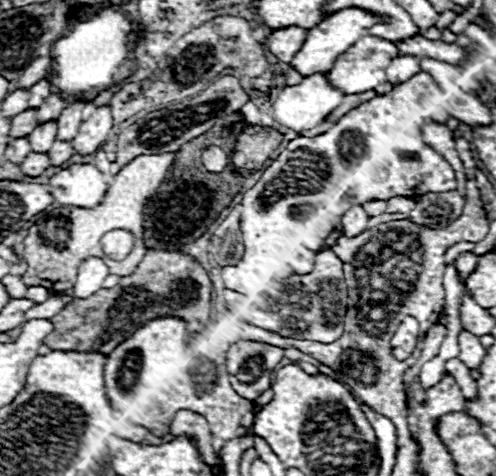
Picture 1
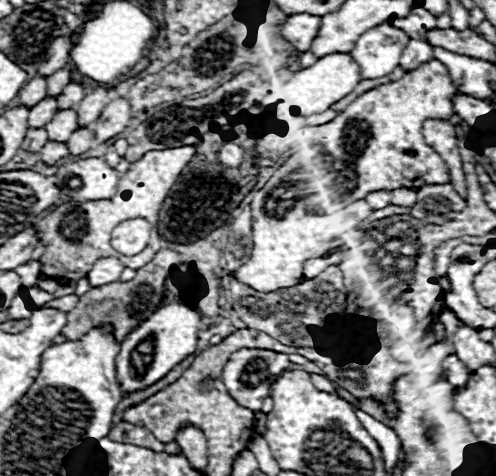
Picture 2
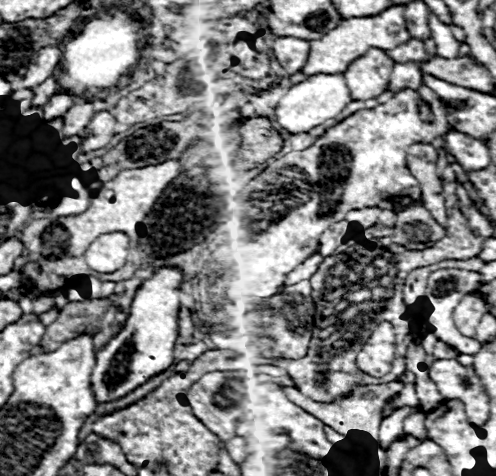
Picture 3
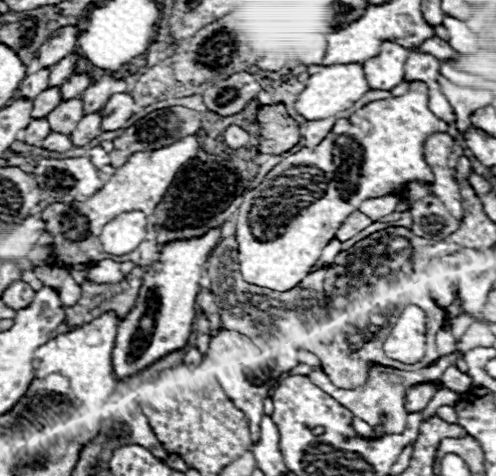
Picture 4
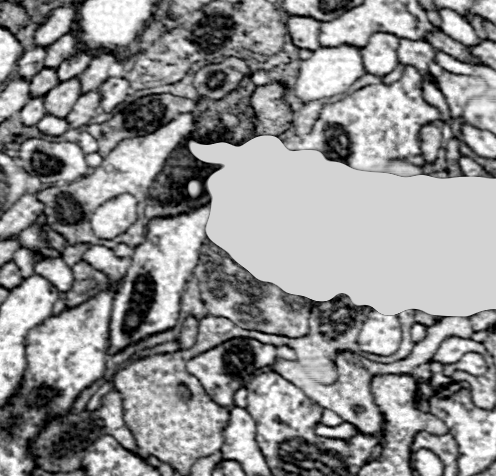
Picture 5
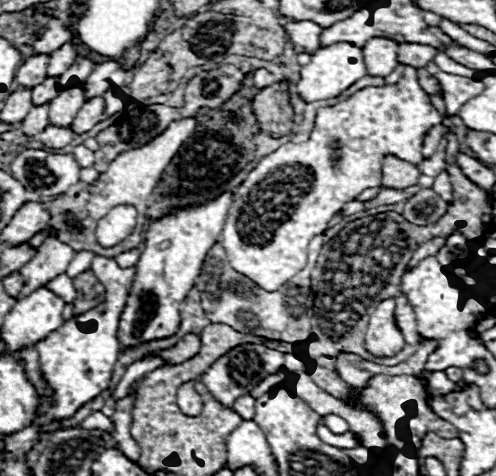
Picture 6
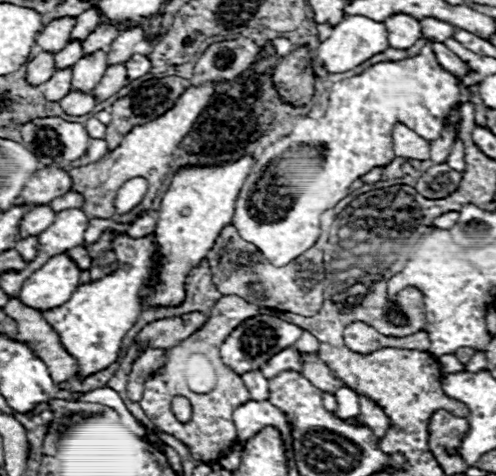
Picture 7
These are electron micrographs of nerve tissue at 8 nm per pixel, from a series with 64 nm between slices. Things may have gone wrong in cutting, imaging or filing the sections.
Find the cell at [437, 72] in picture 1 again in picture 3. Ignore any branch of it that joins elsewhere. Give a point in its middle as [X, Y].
[486, 113]

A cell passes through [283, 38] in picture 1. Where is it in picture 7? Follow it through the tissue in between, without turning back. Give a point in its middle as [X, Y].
[329, 10]

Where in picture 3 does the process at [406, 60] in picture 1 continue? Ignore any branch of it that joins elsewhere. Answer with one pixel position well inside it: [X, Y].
[405, 76]

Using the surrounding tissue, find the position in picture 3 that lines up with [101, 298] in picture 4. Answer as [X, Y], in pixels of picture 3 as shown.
[85, 313]

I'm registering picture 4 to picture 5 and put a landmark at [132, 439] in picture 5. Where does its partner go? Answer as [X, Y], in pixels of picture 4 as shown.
[157, 447]

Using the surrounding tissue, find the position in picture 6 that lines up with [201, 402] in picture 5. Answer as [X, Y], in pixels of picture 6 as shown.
[208, 412]

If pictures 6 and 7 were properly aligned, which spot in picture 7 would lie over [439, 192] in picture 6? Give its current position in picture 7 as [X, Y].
[453, 171]

